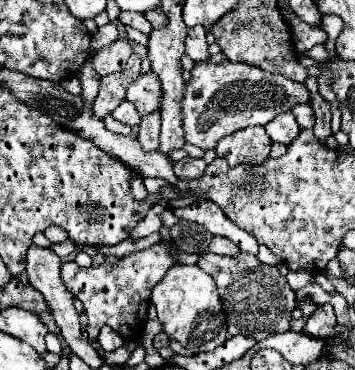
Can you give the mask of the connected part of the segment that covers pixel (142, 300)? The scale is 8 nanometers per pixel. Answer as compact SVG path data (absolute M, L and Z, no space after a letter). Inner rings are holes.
M156 244L148 250L132 252L130 256L122 258L118 264L102 264L98 268L88 266L80 268L76 262L64 262L62 264L62 280L66 288L76 296L88 314L88 336L92 340L98 338L98 332L102 326L112 326L116 332L124 334L126 340L138 340L144 330L146 322L146 310L150 302L150 290L168 268L174 264L174 258L166 252L164 246Z

